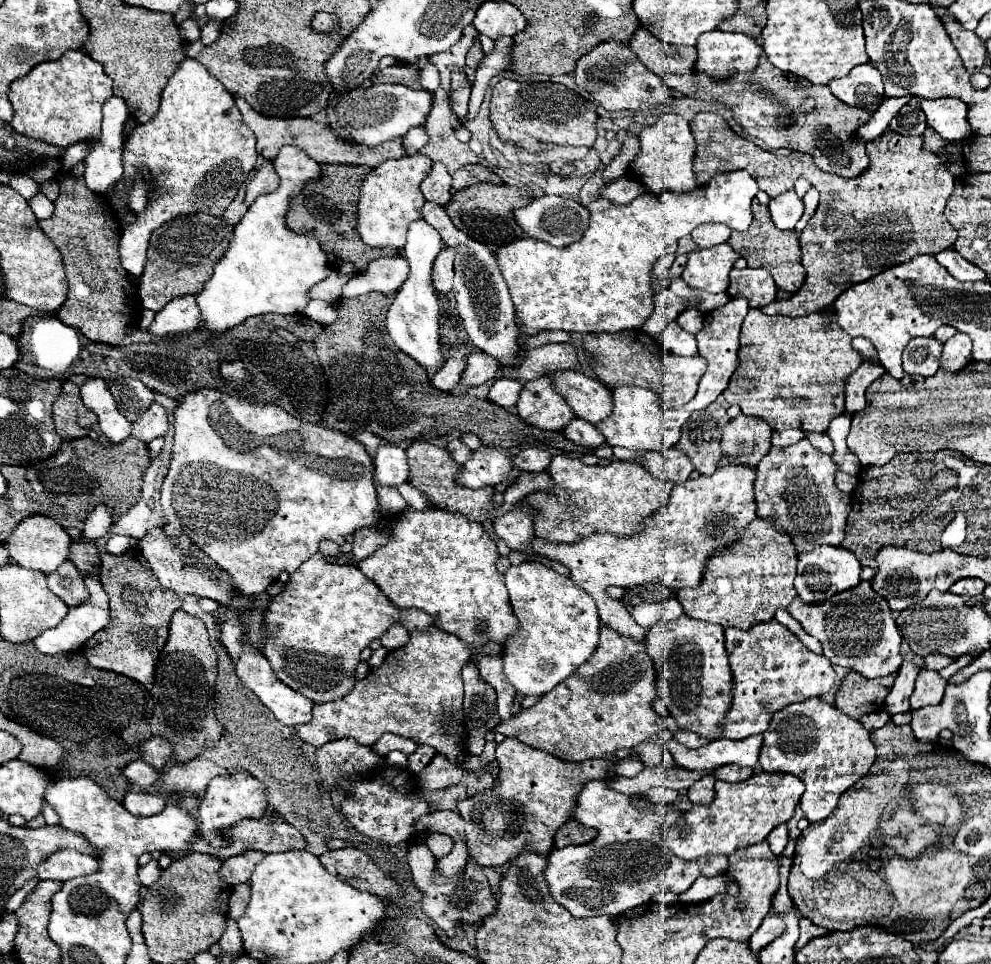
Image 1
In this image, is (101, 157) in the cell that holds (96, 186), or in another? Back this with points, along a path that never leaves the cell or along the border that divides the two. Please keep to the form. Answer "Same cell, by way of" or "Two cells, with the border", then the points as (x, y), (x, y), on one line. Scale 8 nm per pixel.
Same cell, by way of (101, 179)

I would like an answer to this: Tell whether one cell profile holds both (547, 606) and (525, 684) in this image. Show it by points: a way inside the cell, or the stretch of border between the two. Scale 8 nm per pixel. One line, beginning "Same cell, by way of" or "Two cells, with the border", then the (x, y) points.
Same cell, by way of (521, 675)

